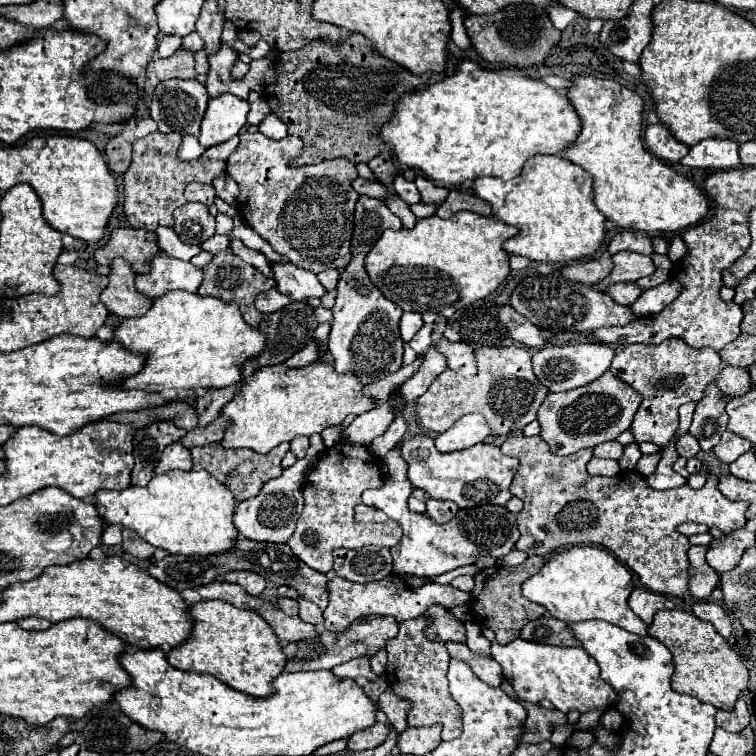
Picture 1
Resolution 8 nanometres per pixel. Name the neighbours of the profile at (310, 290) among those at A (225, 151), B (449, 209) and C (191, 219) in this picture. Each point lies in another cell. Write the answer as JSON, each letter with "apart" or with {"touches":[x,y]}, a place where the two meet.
{"A":"apart","B":"apart","C":"apart"}

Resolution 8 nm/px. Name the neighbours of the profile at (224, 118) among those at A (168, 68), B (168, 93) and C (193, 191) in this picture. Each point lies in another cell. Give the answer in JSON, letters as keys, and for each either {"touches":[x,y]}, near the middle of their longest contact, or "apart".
{"A":"apart","B":{"touches":[202,116]},"C":"apart"}

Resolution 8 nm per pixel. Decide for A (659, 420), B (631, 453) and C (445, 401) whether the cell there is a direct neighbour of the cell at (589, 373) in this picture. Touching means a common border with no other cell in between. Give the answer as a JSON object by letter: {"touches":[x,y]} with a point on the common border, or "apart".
{"A":{"touches":[613,359]},"B":"apart","C":{"touches":[536,374]}}

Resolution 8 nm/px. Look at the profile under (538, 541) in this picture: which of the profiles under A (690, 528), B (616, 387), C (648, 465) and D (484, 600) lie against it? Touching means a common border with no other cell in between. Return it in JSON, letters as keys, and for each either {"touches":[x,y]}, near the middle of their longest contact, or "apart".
{"A":{"touches":[690,521]},"B":{"touches":[556,453]},"C":{"touches":[639,473]},"D":{"touches":[536,555]}}

